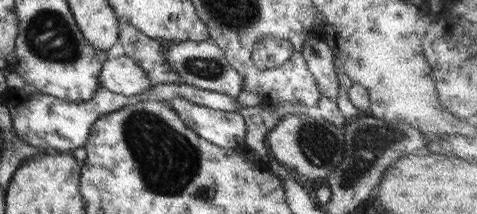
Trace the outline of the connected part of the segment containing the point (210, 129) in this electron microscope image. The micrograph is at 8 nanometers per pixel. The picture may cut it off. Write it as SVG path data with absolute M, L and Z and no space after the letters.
M181 96L169 104L189 129L207 141L230 150L245 147L245 120L240 112L203 107Z

